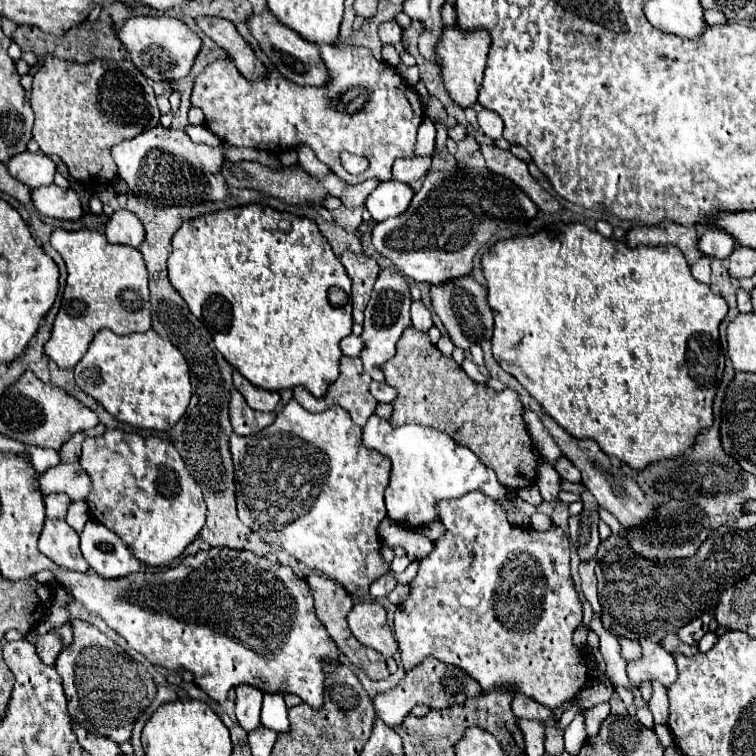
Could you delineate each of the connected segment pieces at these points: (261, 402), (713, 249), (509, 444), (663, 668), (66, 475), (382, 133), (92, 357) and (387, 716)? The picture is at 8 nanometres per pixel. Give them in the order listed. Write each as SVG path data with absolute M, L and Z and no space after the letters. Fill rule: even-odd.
M234 371L234 387L242 393L246 403L256 411L274 411L280 403L280 395L272 391L262 391L246 381L238 371Z
M702 227L702 231L698 231L696 247L702 255L724 261L724 259L730 257L730 251L734 249L734 243L730 243L730 239L726 239L726 235L722 235L722 231Z
M412 325L404 329L400 341L396 343L396 355L382 365L382 373L386 377L386 383L398 391L396 399L392 401L392 417L390 417L392 427L416 423L448 433L458 445L468 447L484 465L494 469L498 481L508 489L522 489L536 481L536 467L540 463L540 453L534 453L536 447L528 435L526 423L522 419L522 403L514 389L506 387L502 391L494 391L484 383L472 381L452 357L444 357L436 349L436 345L430 343L428 333L422 333Z
M648 639L640 641L642 657L638 661L630 661L626 665L626 675L632 687L640 687L644 681L660 681L662 685L674 683L678 677L676 663L670 653L664 651L662 645L652 643Z
M58 463L42 475L38 475L38 489L44 495L66 493L72 501L86 501L88 475L78 463Z
M320 45L320 53L332 75L332 81L326 87L298 87L296 83L286 81L276 71L268 73L266 81L248 81L248 79L242 79L240 71L234 67L234 63L230 63L230 59L224 59L224 61L214 61L212 65L208 65L206 71L196 79L194 91L192 91L192 105L204 111L208 129L214 135L218 135L224 143L230 143L236 147L262 149L262 151L276 153L276 155L290 147L304 143L312 147L318 161L326 163L330 171L334 171L342 181L350 185L362 183L372 177L380 181L392 179L394 159L398 157L408 159L414 153L416 131L424 115L424 105L418 93L396 73L394 67L382 61L376 61L366 47ZM342 151L350 151L354 155L366 157L370 163L368 169L360 175L350 175L340 163Z
M100 329L86 355L74 367L78 387L94 397L112 417L138 429L168 431L184 415L190 401L190 371L184 355L156 331L116 335Z
M426 657L420 665L406 671L406 675L404 675L404 679L400 681L398 687L394 687L392 691L386 691L386 693L378 693L372 701L372 705L374 705L376 717L382 719L384 725L396 727L396 725L402 723L406 713L410 713L410 709L414 705L424 703L432 709L446 709L450 705L462 705L466 699L476 697L480 693L482 693L482 687L468 673L464 673L458 667L450 667L446 663L440 663L434 657Z

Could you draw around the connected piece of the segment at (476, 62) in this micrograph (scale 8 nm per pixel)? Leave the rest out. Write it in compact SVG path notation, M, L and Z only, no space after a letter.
M458 25L446 27L442 35L442 43L438 45L438 59L440 59L440 75L444 79L444 85L456 105L462 109L472 107L478 99L478 87L482 83L486 55L490 49L490 35L484 29L476 31L464 31Z

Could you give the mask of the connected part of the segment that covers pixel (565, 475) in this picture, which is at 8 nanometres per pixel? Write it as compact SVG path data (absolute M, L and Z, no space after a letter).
M560 457L554 467L556 467L556 471L562 475L562 479L572 481L572 483L580 483L580 471L578 471L566 457Z

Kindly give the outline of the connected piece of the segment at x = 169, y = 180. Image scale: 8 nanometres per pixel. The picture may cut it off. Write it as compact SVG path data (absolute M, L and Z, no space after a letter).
M152 127L112 147L112 157L118 165L118 175L128 183L140 203L148 207L194 205L206 201L224 201L228 195L226 179L222 175L224 147L196 145L184 131Z

